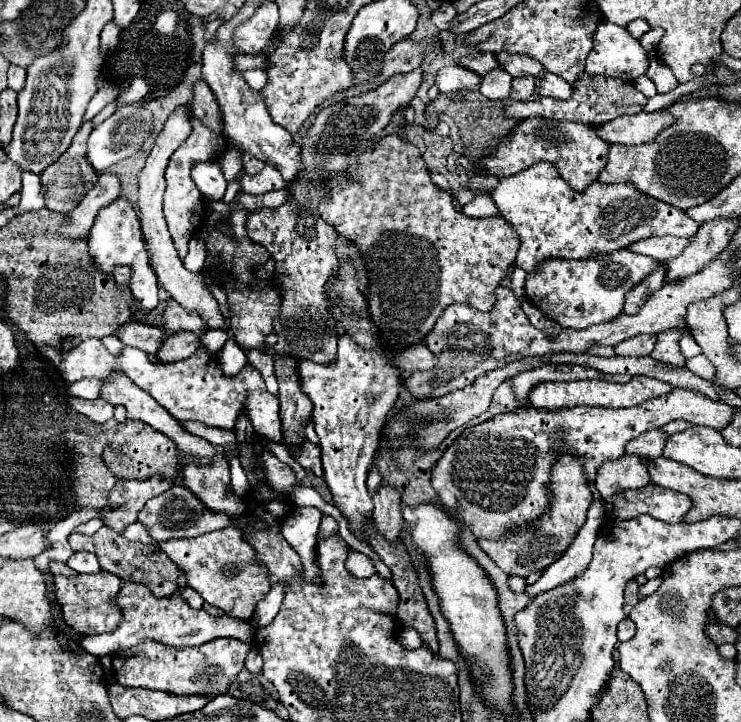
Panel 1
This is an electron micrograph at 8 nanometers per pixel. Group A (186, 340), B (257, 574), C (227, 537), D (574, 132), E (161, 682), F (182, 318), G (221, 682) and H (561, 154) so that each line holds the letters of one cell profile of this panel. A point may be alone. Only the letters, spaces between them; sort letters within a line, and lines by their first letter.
A
B C
D H
E G
F

